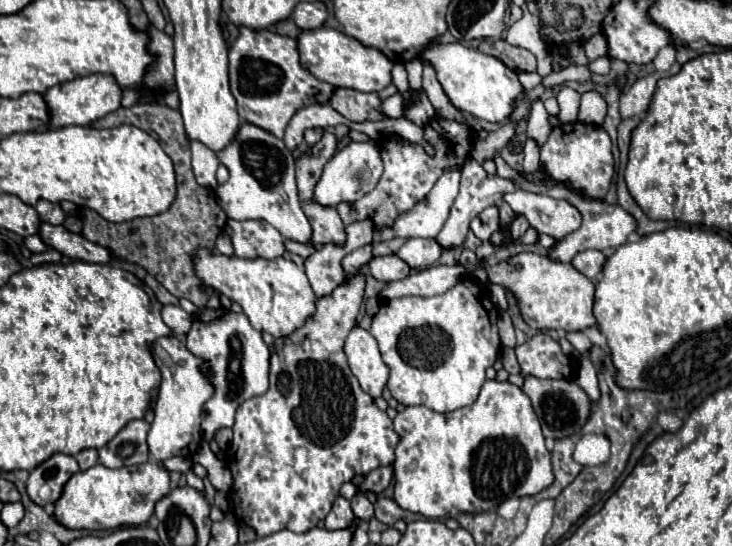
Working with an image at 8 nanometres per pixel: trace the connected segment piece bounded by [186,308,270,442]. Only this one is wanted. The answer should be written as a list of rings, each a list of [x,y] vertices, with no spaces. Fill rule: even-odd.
[[[204,308],[204,312],[194,318],[190,332],[186,334],[186,348],[196,356],[202,358],[200,372],[208,378],[208,382],[214,386],[212,398],[202,408],[202,432],[204,440],[210,442],[220,428],[232,428],[234,426],[234,414],[236,408],[246,402],[252,396],[260,396],[268,390],[268,368],[270,368],[270,350],[262,340],[262,332],[254,330],[248,322],[246,314],[236,314],[232,310],[224,308]],[[238,336],[242,340],[244,356],[240,362],[240,370],[232,372],[230,358],[230,338]]]

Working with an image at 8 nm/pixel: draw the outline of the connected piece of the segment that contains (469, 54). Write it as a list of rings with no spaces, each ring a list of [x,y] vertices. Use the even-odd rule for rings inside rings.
[[[460,42],[454,44],[432,44],[420,56],[430,60],[436,68],[438,80],[450,98],[450,102],[480,120],[486,122],[504,122],[514,112],[514,102],[524,94],[524,88],[518,80],[518,72],[510,72],[504,62],[494,56],[486,56],[474,48],[466,48]]]

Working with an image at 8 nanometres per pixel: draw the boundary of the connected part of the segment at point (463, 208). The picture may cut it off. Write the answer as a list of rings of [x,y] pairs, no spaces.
[[[472,158],[472,162],[468,162],[468,166],[464,166],[462,170],[462,182],[460,182],[460,194],[450,210],[450,216],[444,224],[444,228],[440,230],[440,234],[436,236],[436,240],[444,246],[444,248],[450,248],[450,246],[458,246],[464,242],[466,238],[466,232],[468,232],[468,226],[470,226],[470,220],[474,216],[478,216],[484,208],[488,206],[496,206],[504,194],[508,192],[514,192],[516,186],[514,182],[506,180],[506,178],[500,178],[500,176],[492,176],[492,174],[486,174],[486,170]]]

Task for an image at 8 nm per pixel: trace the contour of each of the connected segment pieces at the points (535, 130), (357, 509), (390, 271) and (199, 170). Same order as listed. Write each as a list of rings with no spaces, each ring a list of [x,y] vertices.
[[[540,100],[534,102],[532,110],[530,110],[530,118],[528,118],[528,130],[526,136],[530,140],[534,140],[538,144],[538,148],[544,146],[544,142],[548,140],[550,132],[552,132],[552,124],[550,124],[550,114],[546,112],[544,104]]]
[[[358,492],[358,494],[352,498],[352,512],[354,512],[354,516],[364,524],[364,522],[368,522],[368,520],[374,516],[374,506],[370,504],[370,500],[368,500],[362,492]]]
[[[396,254],[390,256],[376,256],[370,260],[368,264],[372,276],[380,282],[392,282],[392,280],[402,280],[406,276],[410,276],[412,268]]]
[[[192,142],[192,168],[196,182],[208,190],[216,190],[216,170],[218,170],[218,158],[200,142]]]

